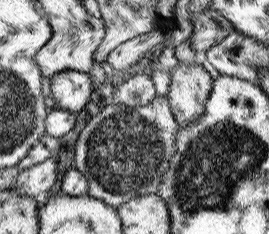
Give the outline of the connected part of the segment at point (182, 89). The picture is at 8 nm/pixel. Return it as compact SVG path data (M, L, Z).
M181 62L169 73L172 75L173 85L168 97L171 99L180 126L185 128L197 122L199 116L203 114L214 81L199 64L187 65Z

